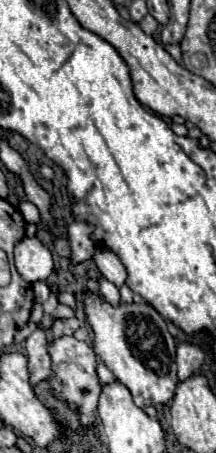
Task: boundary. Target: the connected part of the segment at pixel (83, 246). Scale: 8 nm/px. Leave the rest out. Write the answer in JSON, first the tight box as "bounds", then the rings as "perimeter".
{"bounds":[68,222,96,264],"perimeter":[[[74,222],[68,228],[68,240],[70,240],[70,262],[72,264],[82,264],[88,258],[92,258],[96,250],[96,242],[92,240],[92,226],[84,222]]]}

